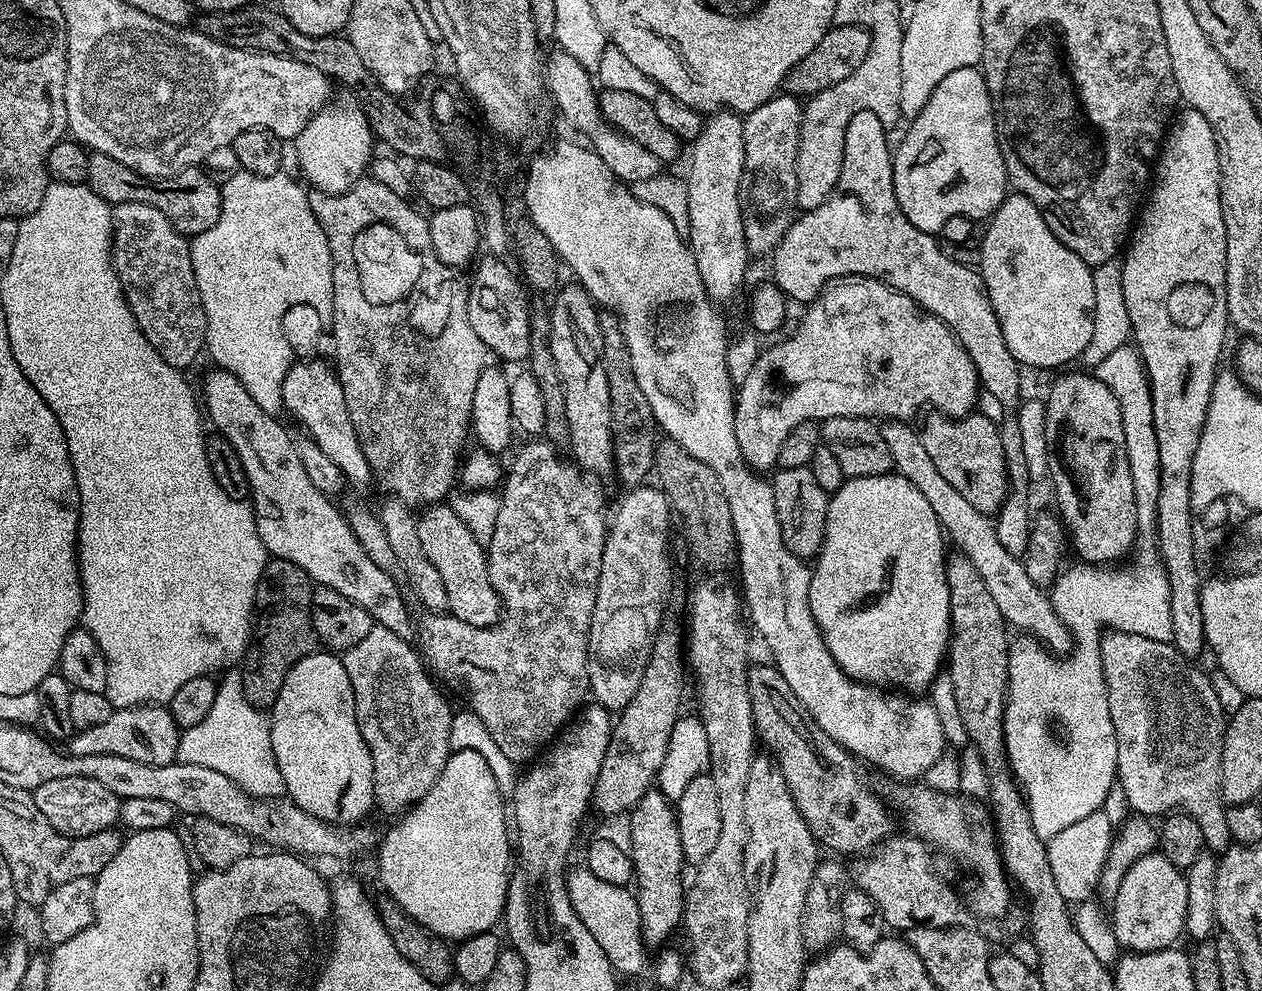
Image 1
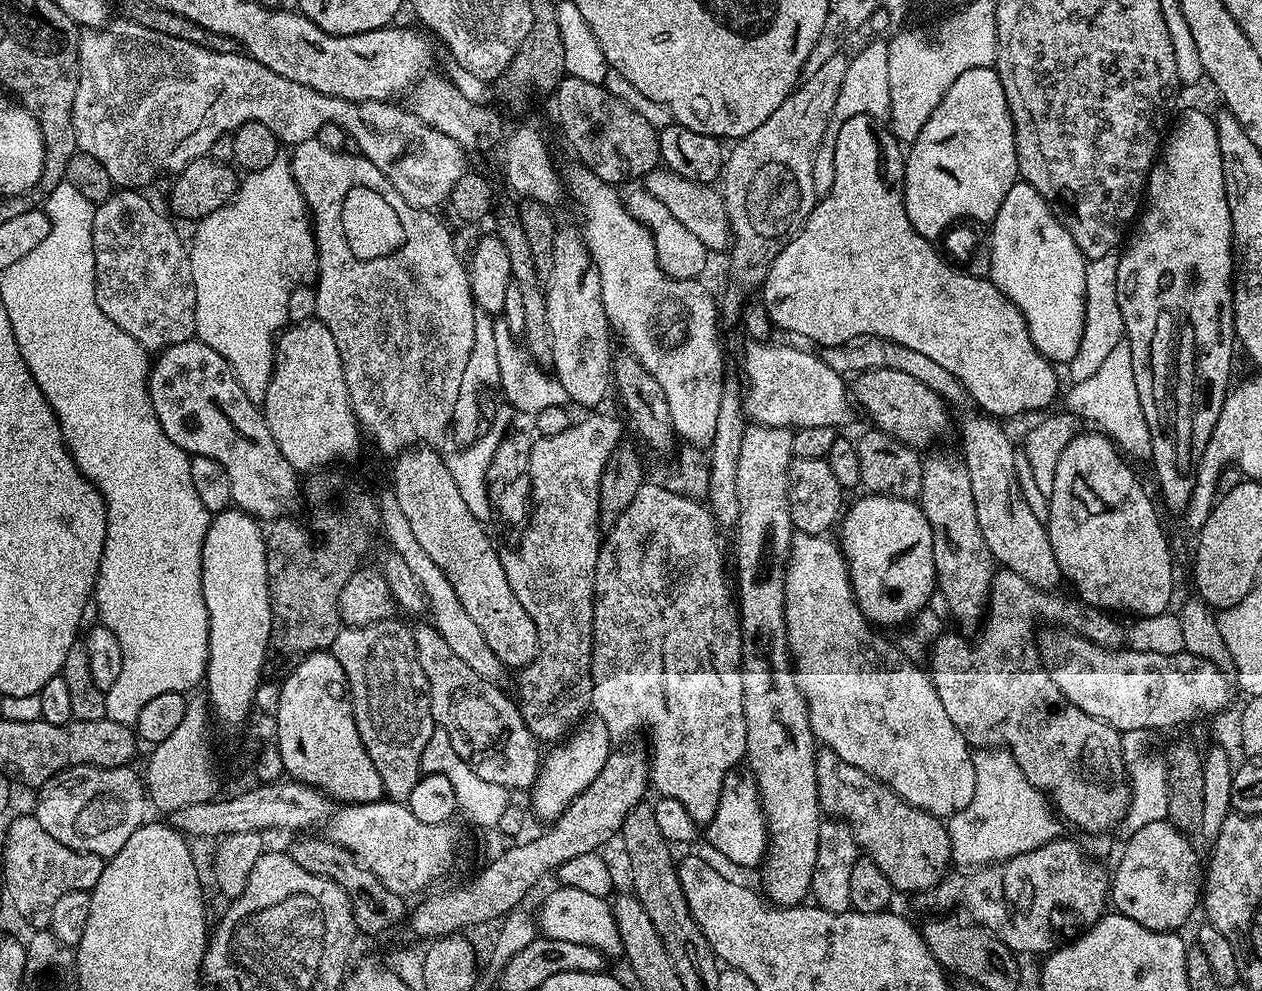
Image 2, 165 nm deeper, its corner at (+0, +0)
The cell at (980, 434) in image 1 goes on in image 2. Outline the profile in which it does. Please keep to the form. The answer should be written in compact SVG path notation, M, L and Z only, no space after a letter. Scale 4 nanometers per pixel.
M875 367L871 371L863 371L855 377L856 388L854 384L854 400L857 405L860 404L868 411L868 416L873 420L875 427L881 432L888 433L895 440L902 441L908 447L917 450L923 449L923 444L928 444L944 427L948 424L948 412L944 400L940 398L934 390L928 389L916 378L910 377L900 370Z

